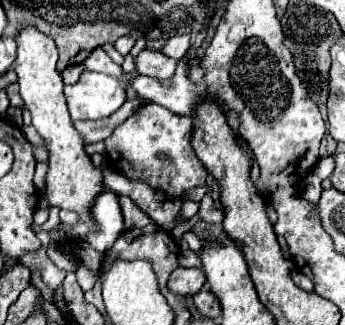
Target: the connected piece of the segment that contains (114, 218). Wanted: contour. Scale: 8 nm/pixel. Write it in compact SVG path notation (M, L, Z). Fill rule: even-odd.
M114 192L102 194L98 202L94 202L94 218L98 218L98 226L102 226L102 234L96 234L98 244L114 244L118 236L124 232L124 218L118 196Z

